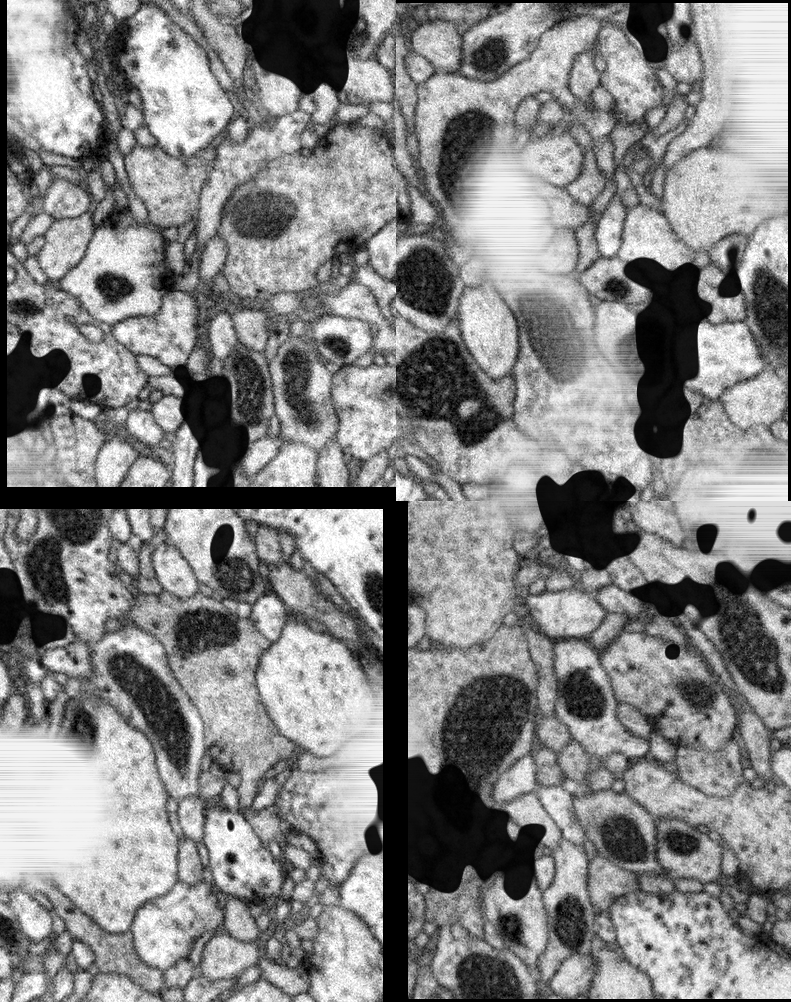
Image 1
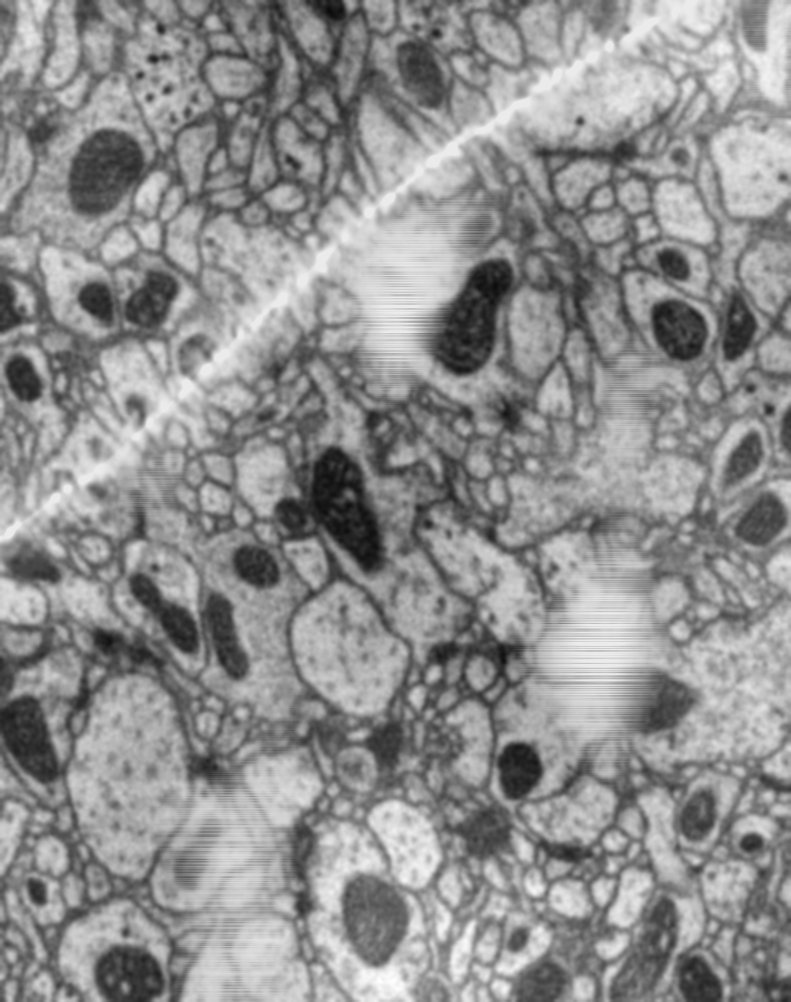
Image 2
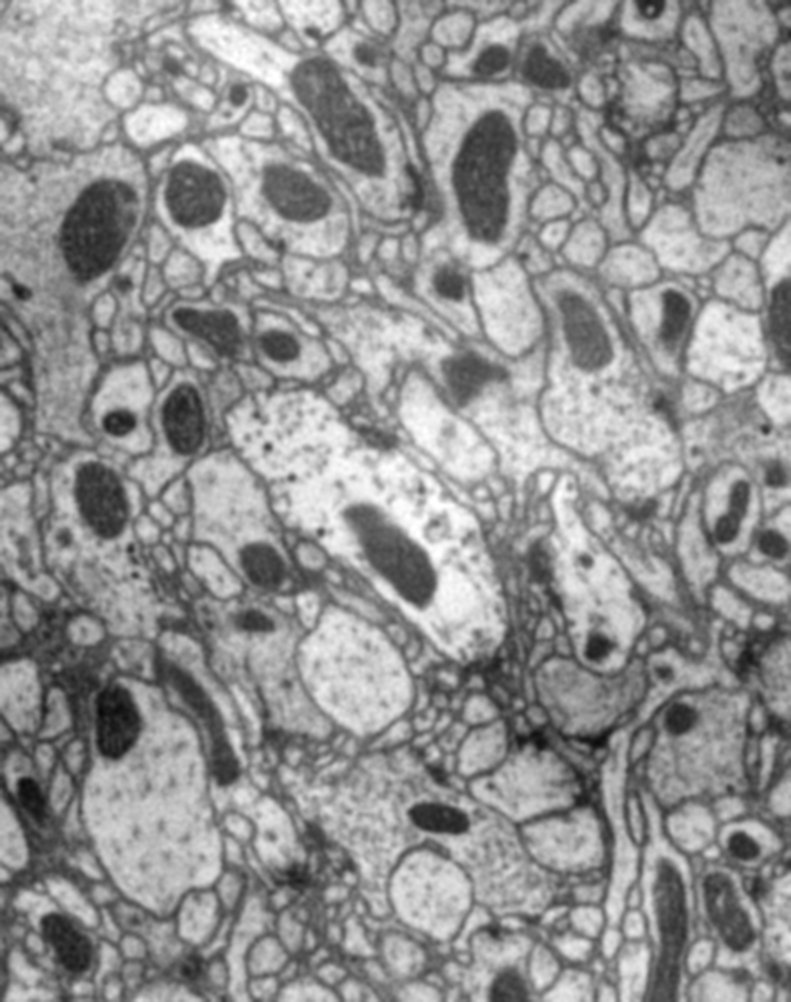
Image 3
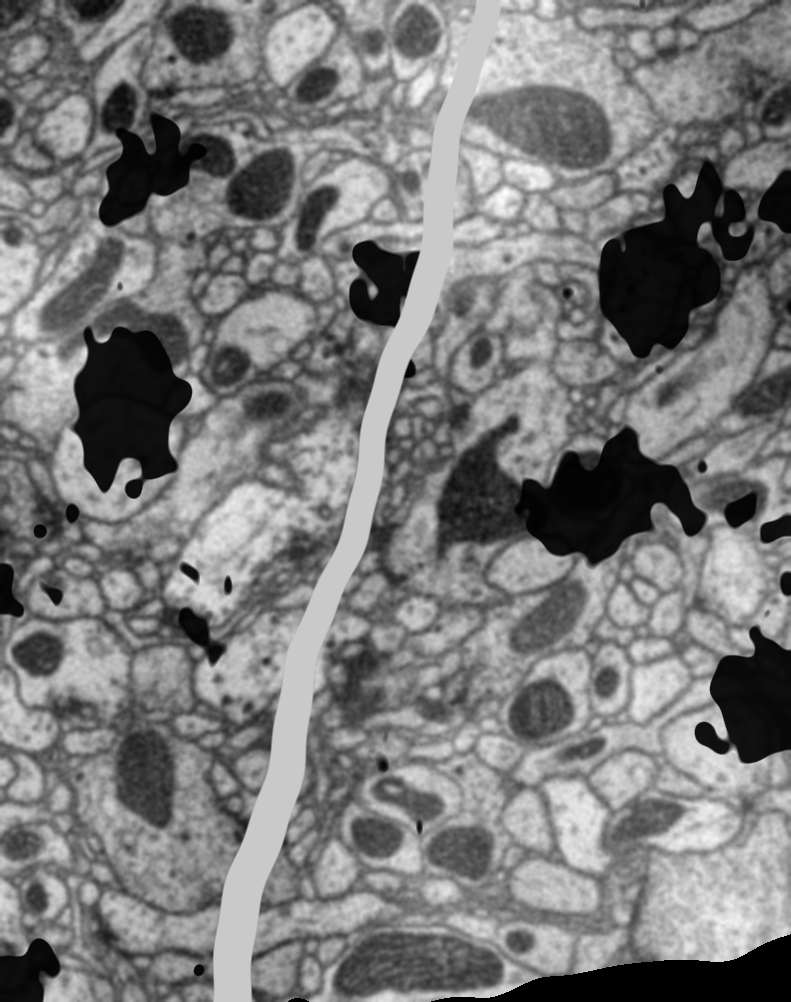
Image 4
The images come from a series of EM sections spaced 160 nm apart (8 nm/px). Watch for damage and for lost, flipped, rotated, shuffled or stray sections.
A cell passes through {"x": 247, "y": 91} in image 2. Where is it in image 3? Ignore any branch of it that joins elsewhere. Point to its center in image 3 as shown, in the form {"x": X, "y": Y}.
{"x": 146, "y": 126}

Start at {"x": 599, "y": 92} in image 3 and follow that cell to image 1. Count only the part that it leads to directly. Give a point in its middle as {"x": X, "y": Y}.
{"x": 584, "y": 78}

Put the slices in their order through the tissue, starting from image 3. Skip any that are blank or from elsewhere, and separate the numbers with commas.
3, 1, 4, 2

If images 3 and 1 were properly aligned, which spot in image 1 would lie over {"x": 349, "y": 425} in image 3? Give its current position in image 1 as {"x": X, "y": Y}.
{"x": 737, "y": 925}

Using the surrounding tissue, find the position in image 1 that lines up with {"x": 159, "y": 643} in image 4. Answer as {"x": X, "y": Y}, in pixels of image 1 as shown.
{"x": 126, "y": 173}

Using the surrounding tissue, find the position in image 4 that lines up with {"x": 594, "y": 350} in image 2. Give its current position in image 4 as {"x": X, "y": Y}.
{"x": 500, "y": 628}

